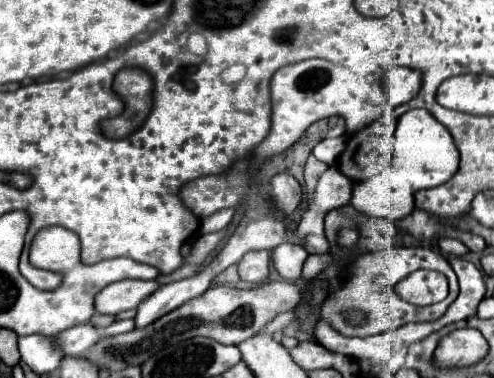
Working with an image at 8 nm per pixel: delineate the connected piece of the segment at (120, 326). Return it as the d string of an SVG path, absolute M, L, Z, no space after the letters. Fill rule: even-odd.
M124 319L124 321L116 321L116 323L112 323L112 325L108 325L106 329L104 329L104 335L108 337L108 335L120 335L120 333L126 333L126 331L132 331L134 329L134 321L132 319Z

